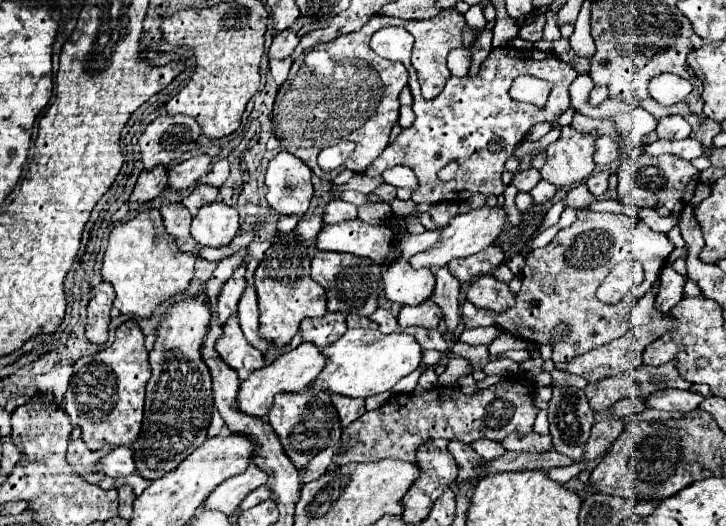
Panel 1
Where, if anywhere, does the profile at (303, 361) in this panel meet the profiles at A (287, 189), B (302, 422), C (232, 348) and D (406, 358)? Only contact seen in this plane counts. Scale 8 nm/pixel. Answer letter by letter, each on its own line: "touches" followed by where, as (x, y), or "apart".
A: apart
B: touches (288, 392)
C: touches (252, 372)
D: touches (322, 369)

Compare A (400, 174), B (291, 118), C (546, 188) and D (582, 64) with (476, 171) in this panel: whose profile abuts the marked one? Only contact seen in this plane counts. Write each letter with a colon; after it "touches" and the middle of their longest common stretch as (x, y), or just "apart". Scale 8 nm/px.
A: touches (410, 168)
B: touches (389, 58)
C: apart
D: touches (569, 64)

